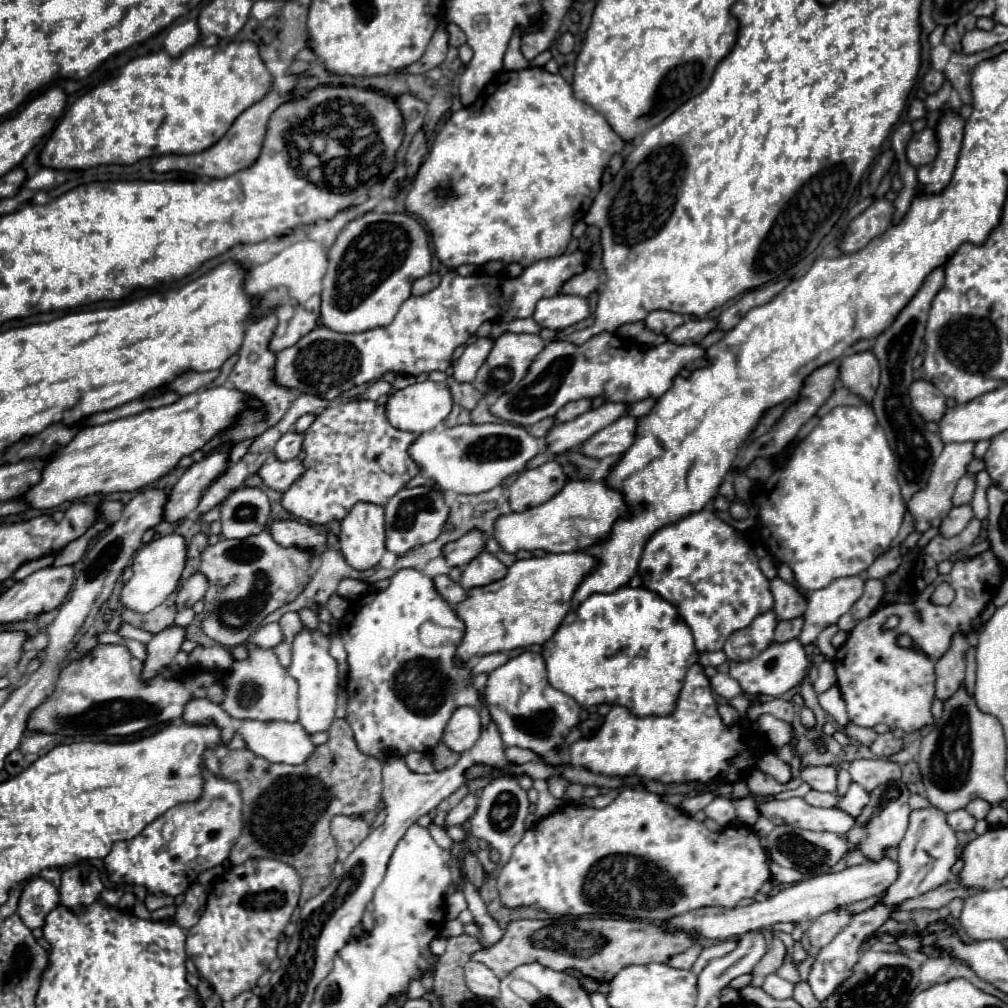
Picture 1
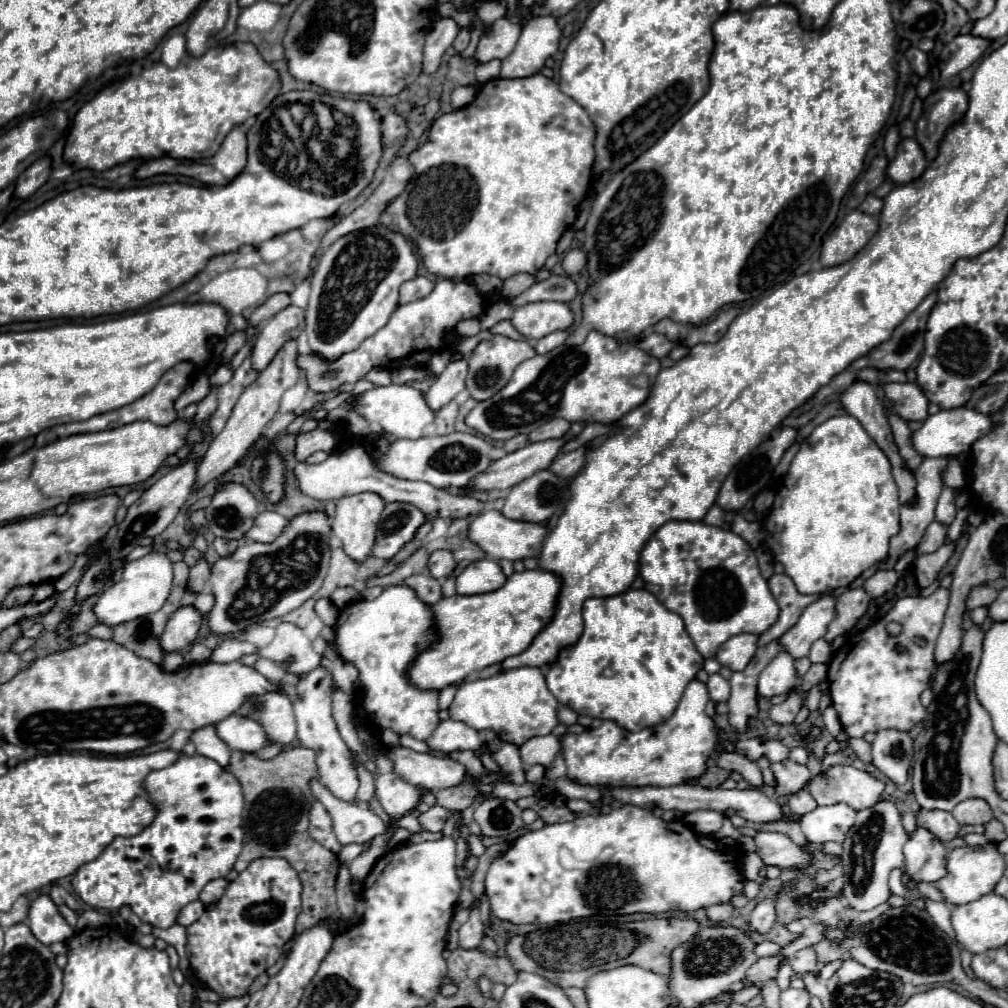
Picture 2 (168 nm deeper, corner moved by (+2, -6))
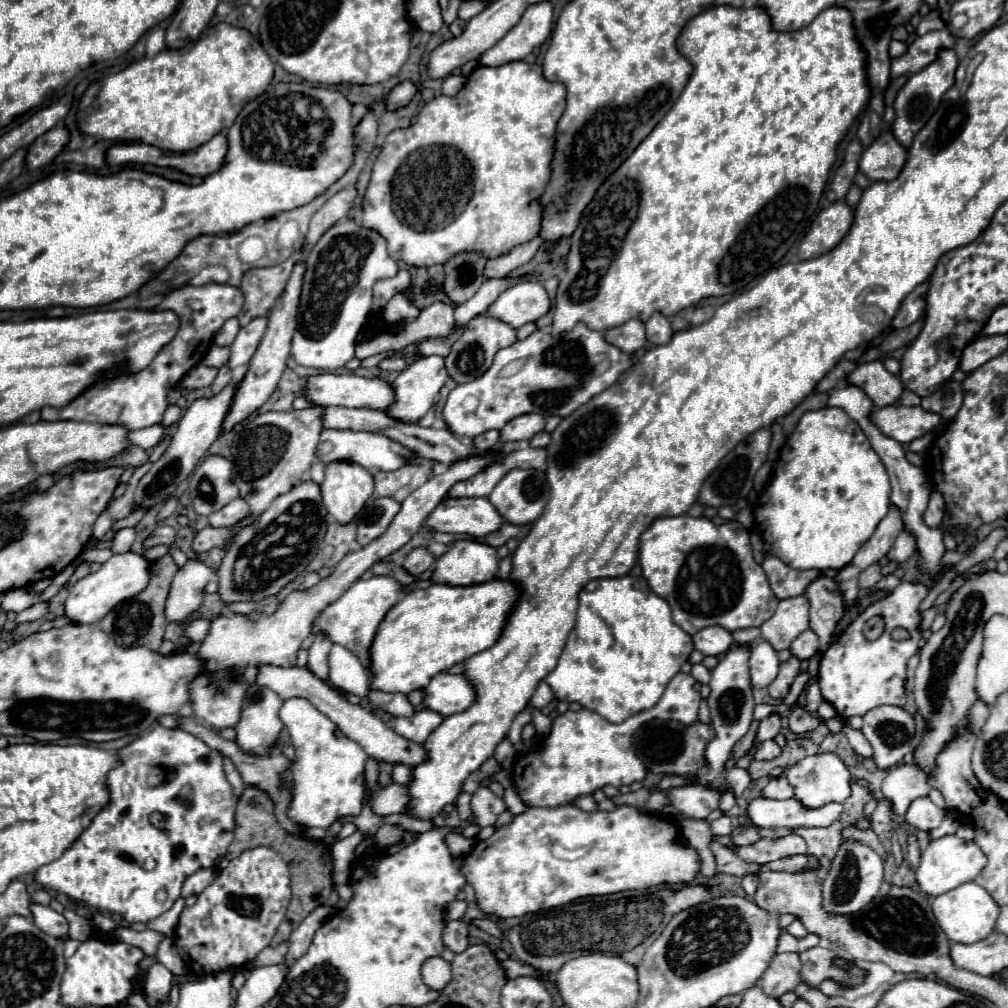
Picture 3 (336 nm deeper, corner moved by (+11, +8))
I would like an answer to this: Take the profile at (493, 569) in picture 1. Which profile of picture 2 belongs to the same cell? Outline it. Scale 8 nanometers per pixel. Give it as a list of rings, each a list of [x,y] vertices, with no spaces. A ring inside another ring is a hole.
[[[476,560],[456,576],[456,594],[486,594],[502,588],[506,576],[496,560]]]

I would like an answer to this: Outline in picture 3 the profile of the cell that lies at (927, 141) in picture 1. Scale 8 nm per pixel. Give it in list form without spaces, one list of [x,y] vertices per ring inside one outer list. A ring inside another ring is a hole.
[[[893,132],[881,134],[861,156],[859,170],[873,182],[893,180],[907,162],[907,150],[897,142]]]

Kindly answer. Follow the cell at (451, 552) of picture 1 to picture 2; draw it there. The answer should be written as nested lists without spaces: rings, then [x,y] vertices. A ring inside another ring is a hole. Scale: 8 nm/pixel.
[[[436,550],[434,554],[430,554],[428,572],[430,572],[434,578],[444,580],[446,576],[452,574],[454,568],[456,568],[456,560],[452,558],[452,552],[448,552],[448,550]]]

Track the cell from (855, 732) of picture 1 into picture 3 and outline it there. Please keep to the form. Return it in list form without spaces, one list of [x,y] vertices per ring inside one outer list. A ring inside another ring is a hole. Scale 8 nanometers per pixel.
[[[845,724],[841,732],[847,736],[847,740],[849,740],[851,748],[853,748],[853,750],[855,750],[859,756],[865,756],[865,758],[869,758],[869,756],[873,754],[873,750],[871,750],[871,746],[869,746],[867,738],[861,734],[861,730],[855,730],[855,728],[851,728],[849,724]]]

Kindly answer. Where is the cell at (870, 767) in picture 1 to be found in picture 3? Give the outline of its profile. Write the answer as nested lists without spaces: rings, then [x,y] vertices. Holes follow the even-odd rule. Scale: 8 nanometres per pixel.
[[[815,754],[793,764],[787,772],[787,780],[795,788],[795,798],[805,806],[821,806],[825,802],[845,802],[851,796],[853,776],[845,762],[837,754]]]

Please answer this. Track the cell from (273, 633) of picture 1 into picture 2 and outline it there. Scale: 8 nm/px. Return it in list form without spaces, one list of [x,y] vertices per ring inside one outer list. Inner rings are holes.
[[[224,638],[214,650],[212,650],[212,656],[210,660],[212,662],[234,662],[238,660],[240,656],[246,656],[246,654],[252,654],[256,652],[258,648],[250,642],[244,642],[244,640],[238,640],[238,638]]]

